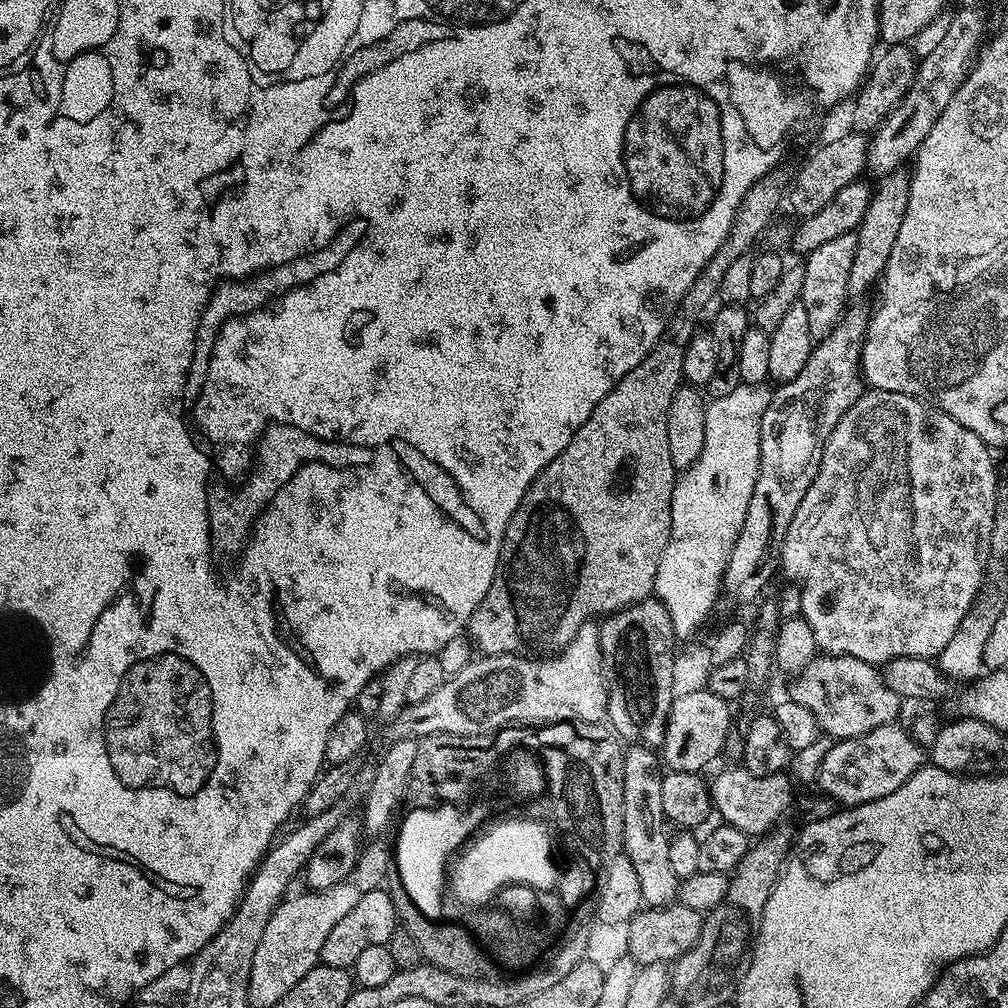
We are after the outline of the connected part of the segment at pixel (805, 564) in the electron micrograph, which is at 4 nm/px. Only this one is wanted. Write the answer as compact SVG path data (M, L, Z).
M865 390L858 402L854 402L854 406L842 414L838 426L834 426L826 442L818 474L814 482L810 482L810 490L806 490L806 498L802 498L802 506L798 506L798 514L794 514L794 522L790 522L790 530L786 530L780 551L783 579L799 588L802 594L800 615L810 622L810 630L814 630L816 646L821 653L858 658L877 666L903 656L939 657L950 638L954 638L962 618L966 618L972 609L980 592L980 583L984 580L984 567L988 561L988 550L992 547L992 531L998 507L996 464L992 461L992 455L993 449L982 438L978 438L978 434L966 430L966 426L954 422L954 418L925 404L923 400L915 400L901 392Z

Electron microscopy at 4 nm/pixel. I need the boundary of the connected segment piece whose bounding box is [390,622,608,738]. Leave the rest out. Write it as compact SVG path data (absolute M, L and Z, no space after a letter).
M595 623L583 624L574 638L561 652L551 658L533 658L528 654L502 654L501 656L481 655L465 668L449 675L430 698L409 704L403 708L390 728L400 738L423 738L439 732L446 735L488 736L504 725L522 720L585 720L601 722L608 715L608 685L604 682L604 651L600 649L600 630Z

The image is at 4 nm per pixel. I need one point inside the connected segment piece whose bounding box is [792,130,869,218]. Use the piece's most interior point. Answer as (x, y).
(838, 163)

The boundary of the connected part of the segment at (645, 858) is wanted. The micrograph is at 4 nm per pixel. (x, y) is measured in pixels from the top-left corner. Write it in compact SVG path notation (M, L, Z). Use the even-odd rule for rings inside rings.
M628 744L622 762L623 855L630 858L638 873L644 904L664 908L676 900L678 881L670 866L670 832L662 810L662 760L653 749L641 744Z

